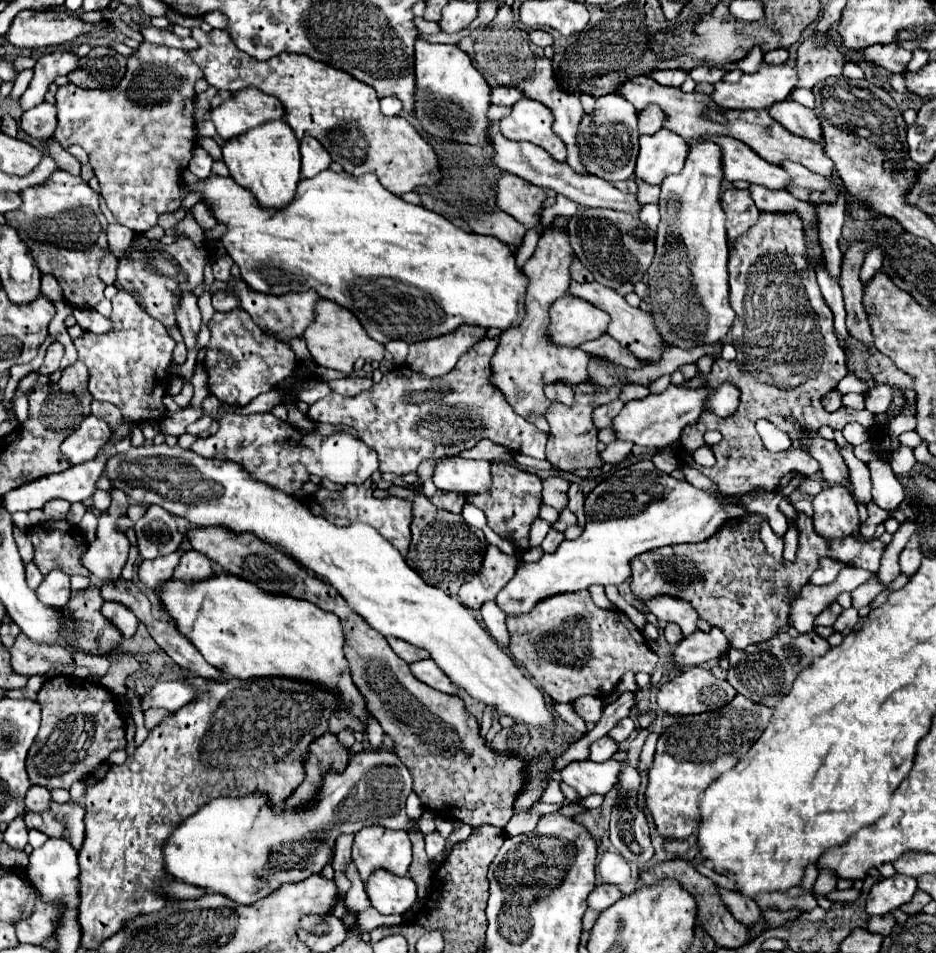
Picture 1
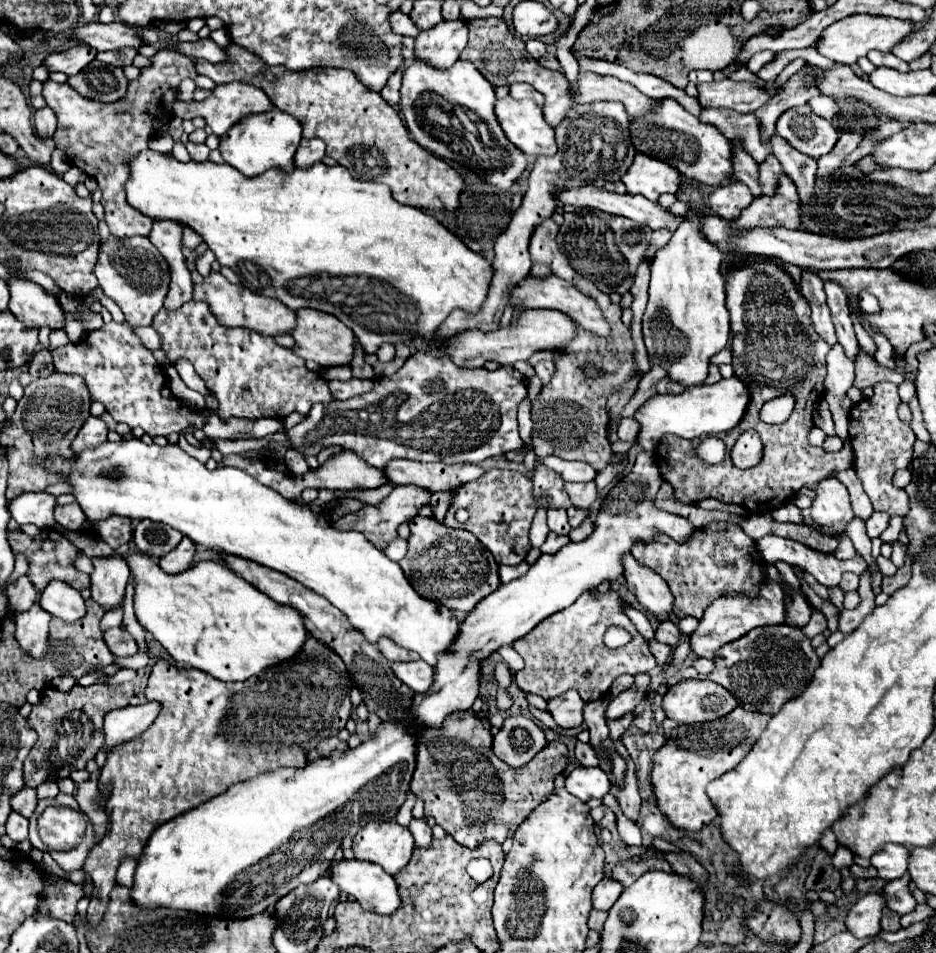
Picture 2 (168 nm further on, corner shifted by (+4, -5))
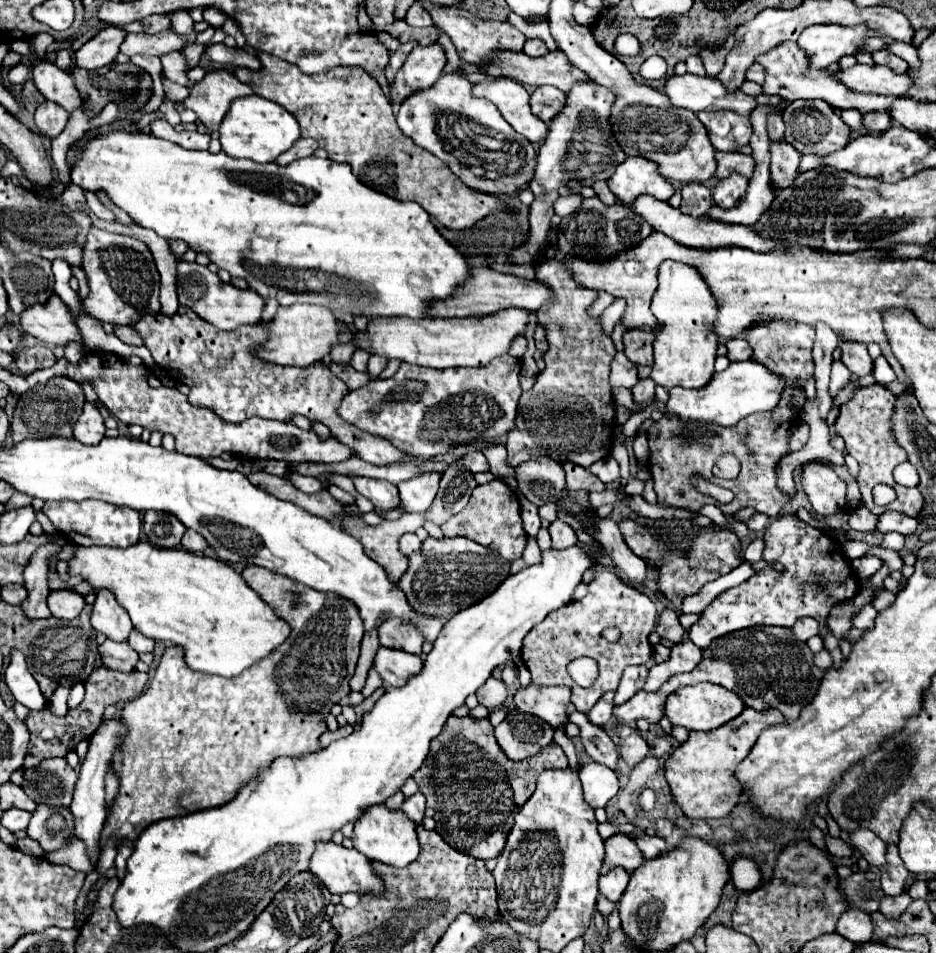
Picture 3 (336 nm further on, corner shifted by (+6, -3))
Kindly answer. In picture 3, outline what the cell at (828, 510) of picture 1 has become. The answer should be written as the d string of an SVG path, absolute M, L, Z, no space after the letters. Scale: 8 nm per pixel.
M808 464L802 470L802 486L818 516L832 516L846 508L846 484L832 468Z

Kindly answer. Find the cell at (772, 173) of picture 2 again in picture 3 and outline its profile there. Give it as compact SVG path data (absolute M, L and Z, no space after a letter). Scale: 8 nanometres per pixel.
M716 152L716 160L718 160L718 178L728 178L732 172L742 174L744 178L752 178L756 160L748 154L724 154L724 152Z

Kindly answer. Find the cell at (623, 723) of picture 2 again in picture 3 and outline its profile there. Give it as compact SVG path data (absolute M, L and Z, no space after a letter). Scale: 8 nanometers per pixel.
M754 626L746 630L738 630L726 636L716 638L704 652L702 662L696 666L690 674L676 674L658 692L646 694L640 690L640 694L632 696L622 706L616 706L612 716L614 720L622 722L634 722L638 718L648 718L650 724L658 722L662 716L664 700L670 692L674 692L680 686L686 684L698 684L698 682L712 682L720 684L726 690L732 690L740 696L740 700L754 708L754 710L768 710L768 708L780 708L780 712L788 720L796 720L800 714L800 706L808 704L812 696L816 694L822 678L822 670L812 662L812 652L806 646L806 642L800 642L794 638L790 628L776 628L776 626Z

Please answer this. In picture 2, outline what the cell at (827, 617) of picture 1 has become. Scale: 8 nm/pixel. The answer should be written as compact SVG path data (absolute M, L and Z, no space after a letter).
M812 612L810 622L802 628L802 632L804 632L806 638L814 638L816 634L822 634L824 630L826 630L826 618L824 618L822 612Z

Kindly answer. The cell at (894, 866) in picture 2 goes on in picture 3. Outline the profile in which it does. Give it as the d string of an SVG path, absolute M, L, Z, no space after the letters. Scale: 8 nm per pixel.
M860 828L860 830L852 832L850 840L852 840L852 844L856 848L862 850L862 856L868 860L870 866L882 868L886 864L886 848L888 848L888 844L884 840L880 840L876 834L872 834L872 830Z

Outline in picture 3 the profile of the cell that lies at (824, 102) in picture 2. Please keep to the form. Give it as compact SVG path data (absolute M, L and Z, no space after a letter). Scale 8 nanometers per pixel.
M840 110L838 114L852 130L862 130L862 114L858 110Z

